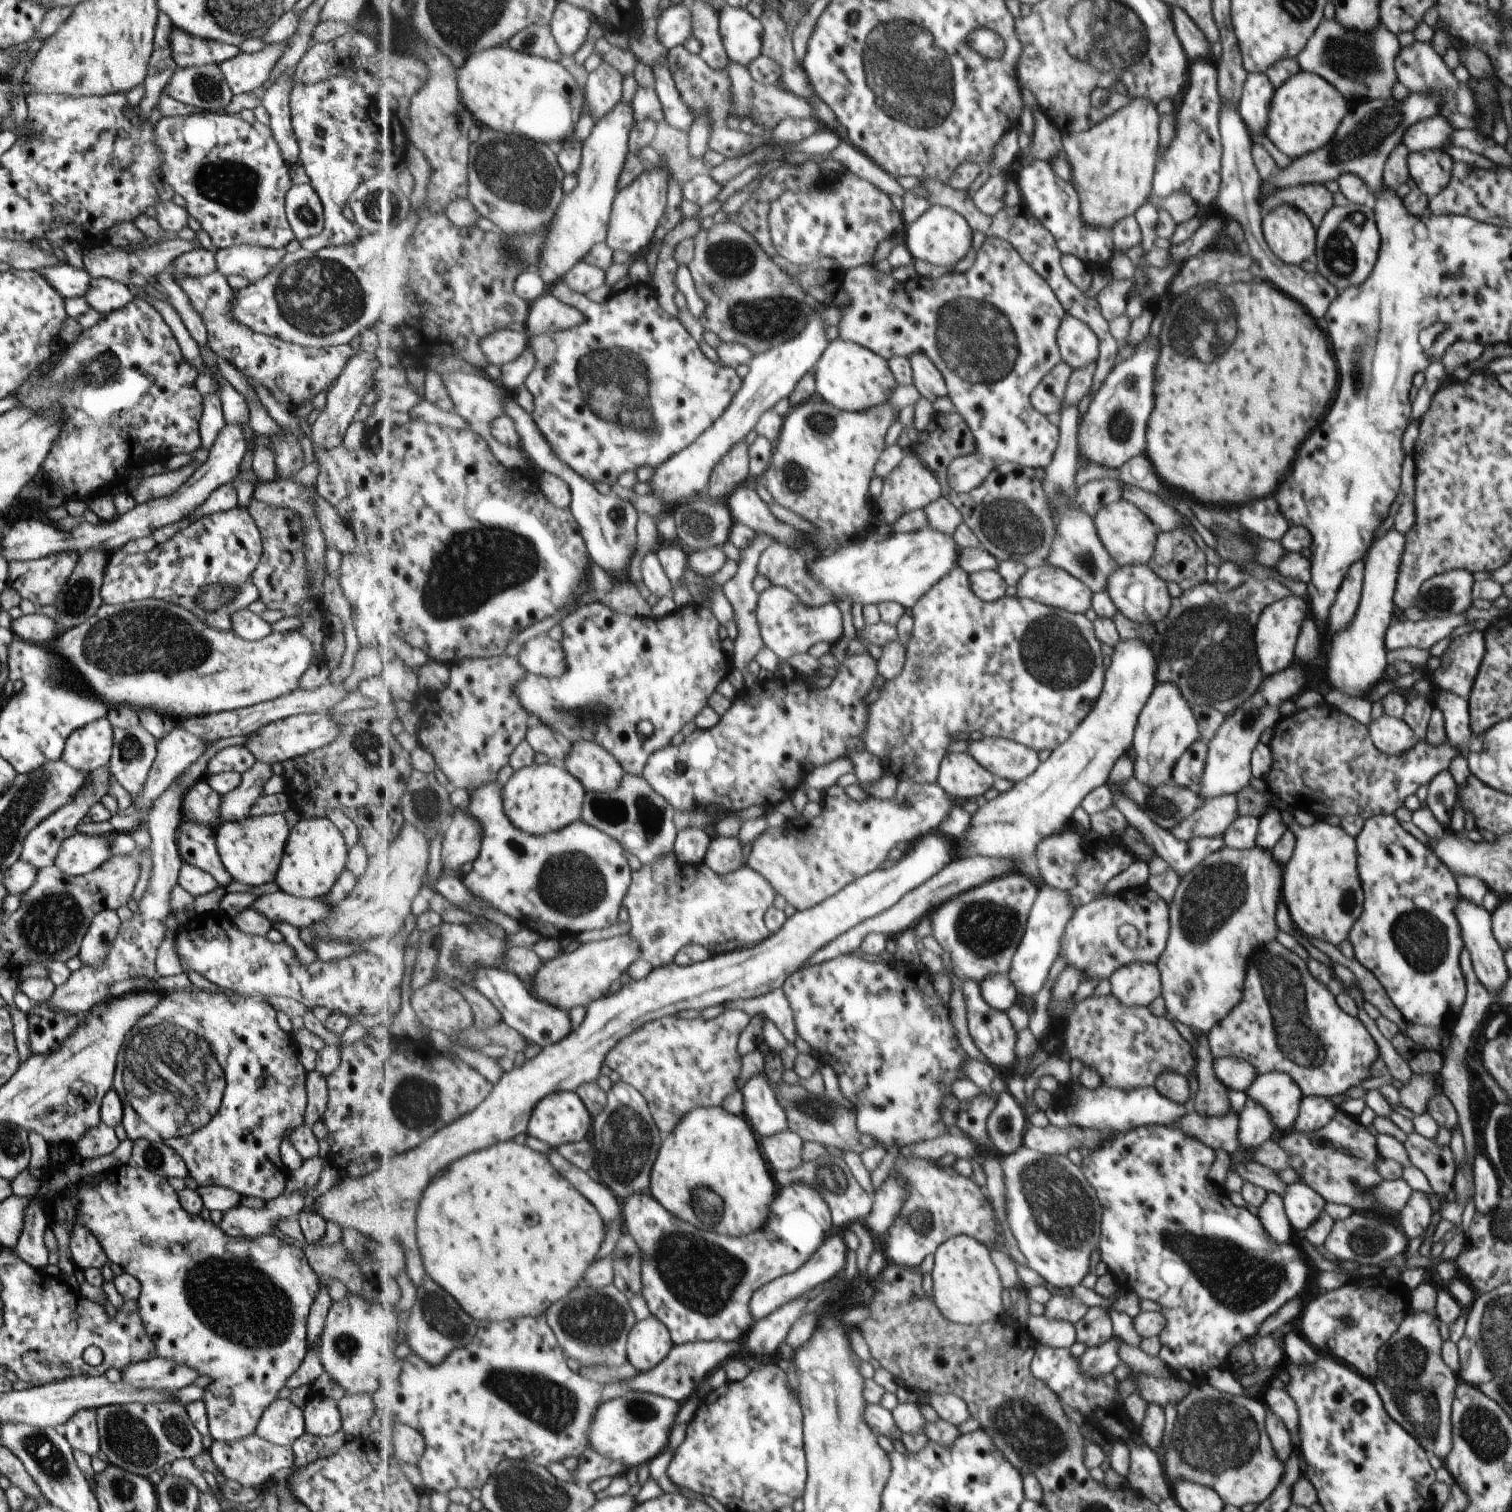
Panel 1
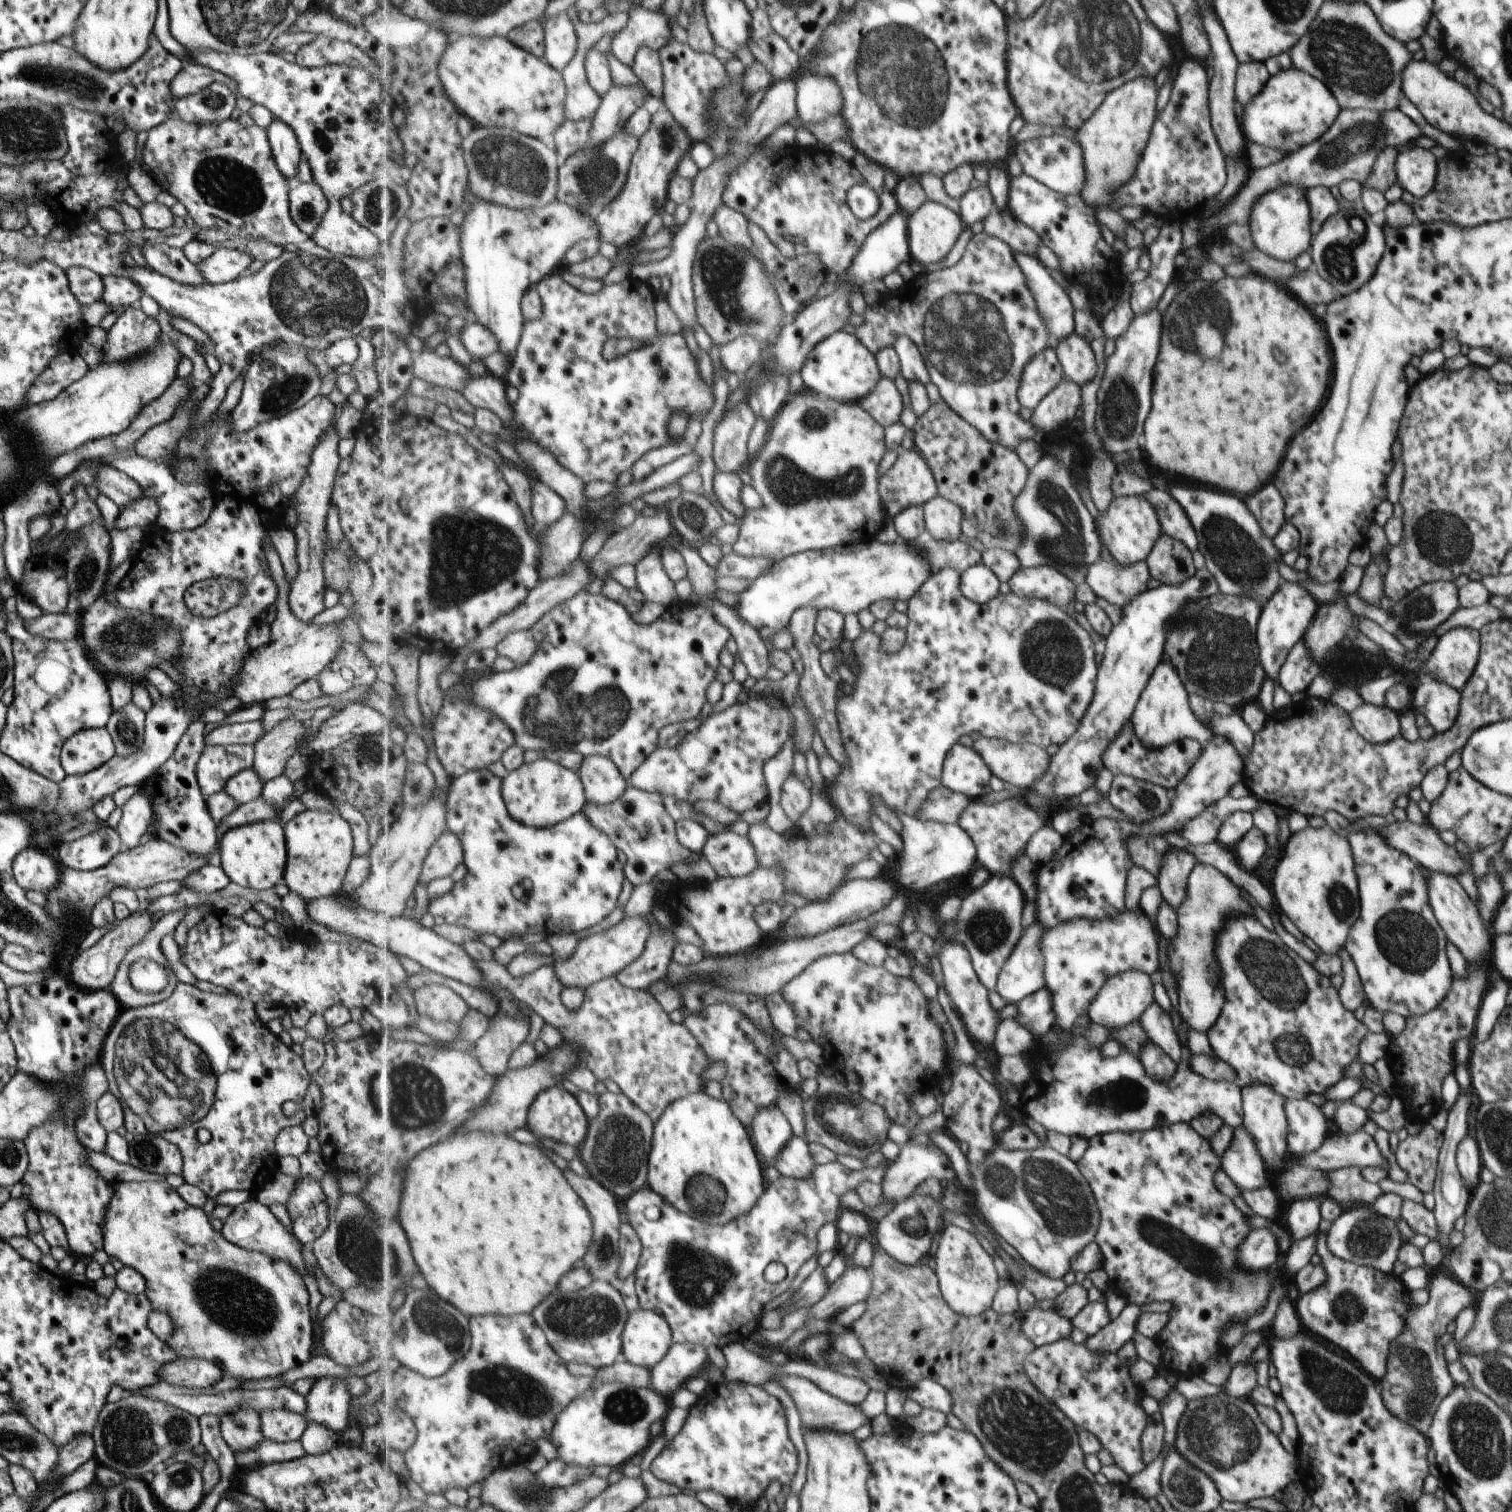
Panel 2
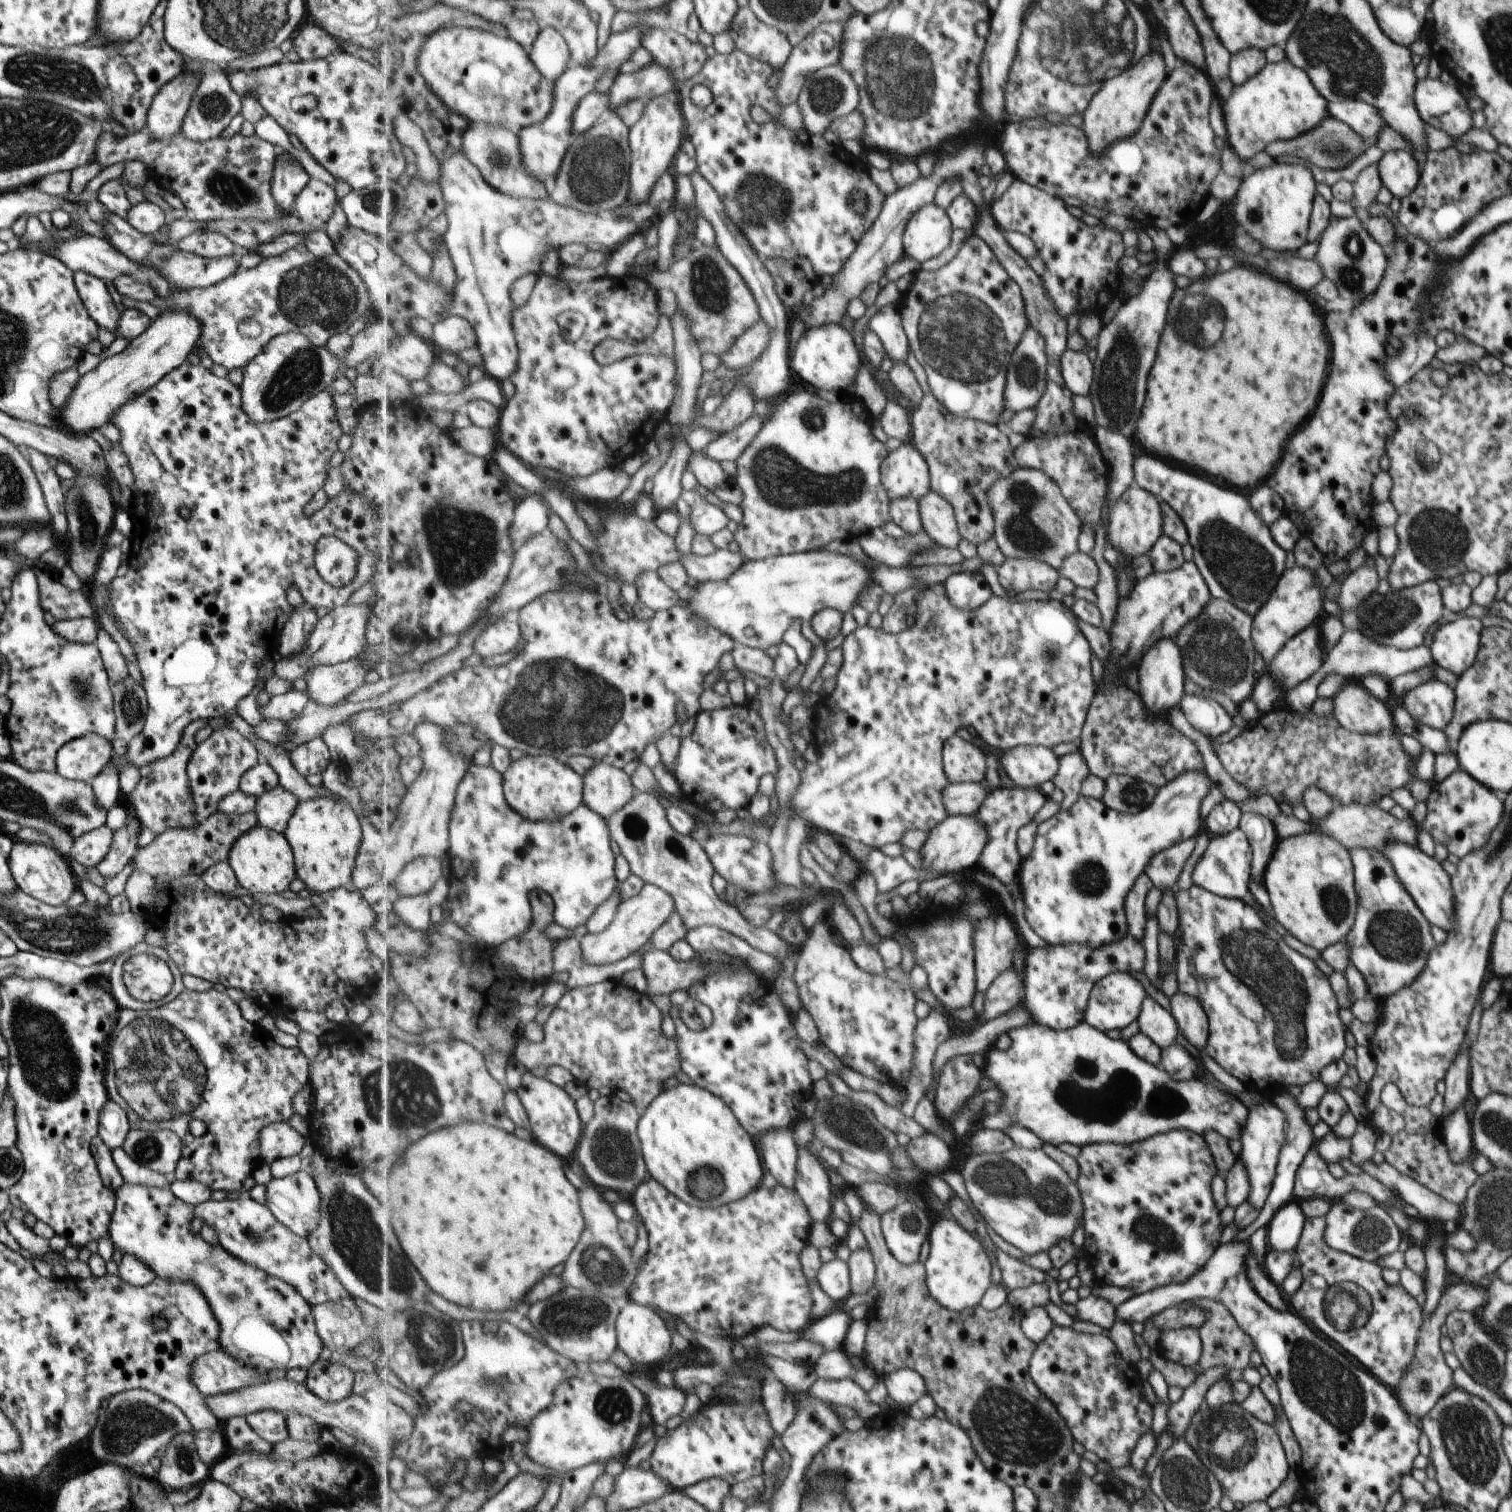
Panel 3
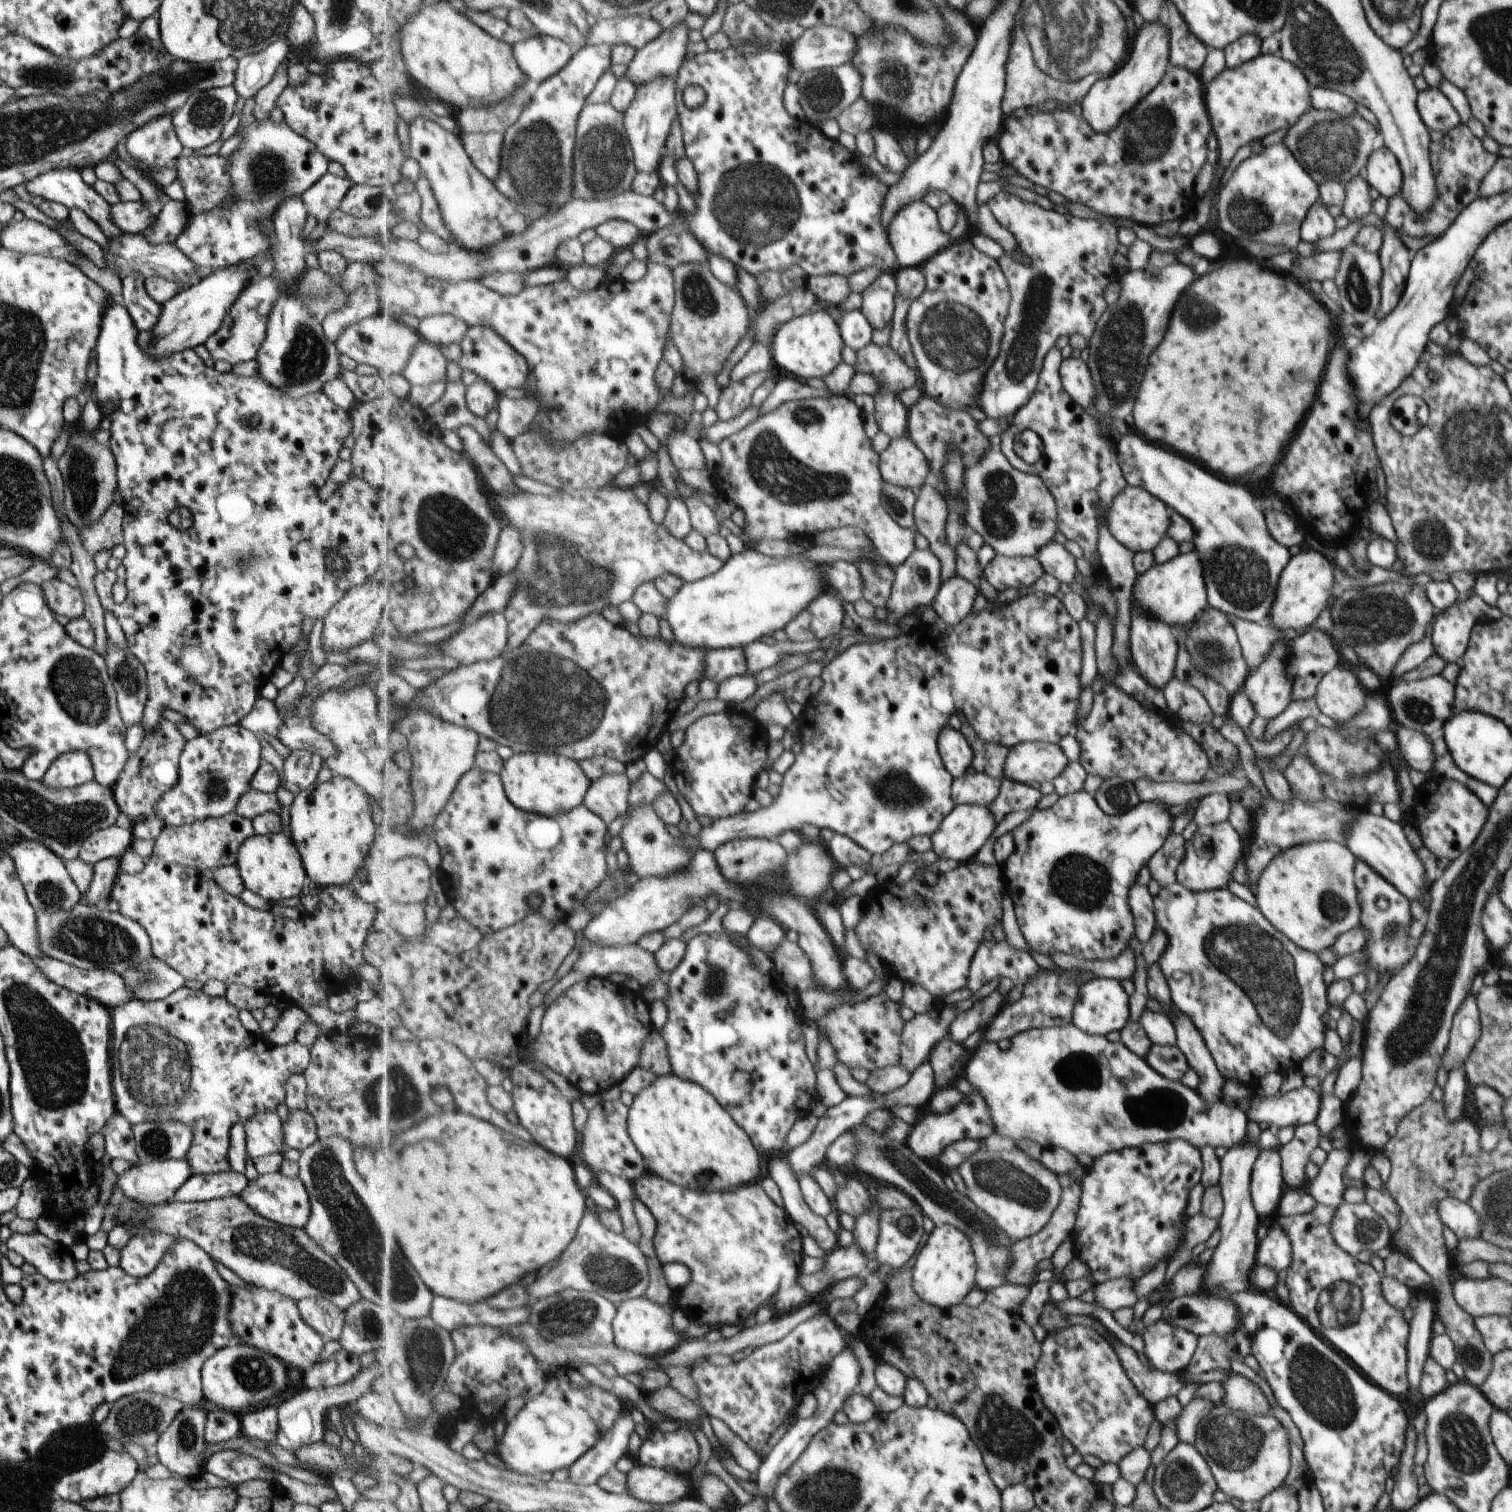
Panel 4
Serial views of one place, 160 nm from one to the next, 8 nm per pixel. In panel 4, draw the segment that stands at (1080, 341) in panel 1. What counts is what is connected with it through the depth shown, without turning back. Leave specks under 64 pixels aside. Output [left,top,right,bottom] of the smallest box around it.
[1059,354,1096,407]

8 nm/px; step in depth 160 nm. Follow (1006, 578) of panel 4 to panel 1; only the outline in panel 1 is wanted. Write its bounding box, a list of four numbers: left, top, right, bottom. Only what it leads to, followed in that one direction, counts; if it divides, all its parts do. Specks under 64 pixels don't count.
[1017,567,1093,614]

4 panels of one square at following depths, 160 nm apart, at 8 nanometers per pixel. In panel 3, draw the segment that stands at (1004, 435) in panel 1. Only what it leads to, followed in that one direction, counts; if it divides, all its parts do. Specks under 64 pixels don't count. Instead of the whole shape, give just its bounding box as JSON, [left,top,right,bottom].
[898,233,1031,426]

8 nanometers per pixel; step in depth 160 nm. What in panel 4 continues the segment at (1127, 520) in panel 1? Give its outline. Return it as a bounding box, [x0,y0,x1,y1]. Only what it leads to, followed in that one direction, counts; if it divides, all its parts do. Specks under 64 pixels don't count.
[1106,484,1169,550]

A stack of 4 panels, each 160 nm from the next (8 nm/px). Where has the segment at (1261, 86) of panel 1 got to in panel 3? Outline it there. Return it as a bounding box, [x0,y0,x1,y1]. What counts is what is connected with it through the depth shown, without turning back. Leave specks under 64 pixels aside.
[1228,48,1267,86]

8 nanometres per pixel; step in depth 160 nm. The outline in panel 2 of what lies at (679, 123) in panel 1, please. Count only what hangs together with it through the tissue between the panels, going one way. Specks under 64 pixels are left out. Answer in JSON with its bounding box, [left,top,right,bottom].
[632,45,665,102]

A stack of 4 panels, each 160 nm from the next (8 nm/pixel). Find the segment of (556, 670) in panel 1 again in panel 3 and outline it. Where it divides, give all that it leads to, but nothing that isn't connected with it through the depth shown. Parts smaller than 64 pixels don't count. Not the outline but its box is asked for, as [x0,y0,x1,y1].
[474,617,523,658]

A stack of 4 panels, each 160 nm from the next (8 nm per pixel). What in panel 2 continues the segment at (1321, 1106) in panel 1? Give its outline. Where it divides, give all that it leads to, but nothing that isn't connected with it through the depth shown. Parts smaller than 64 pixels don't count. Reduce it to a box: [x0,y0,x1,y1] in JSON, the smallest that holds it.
[1285,1099,1328,1160]

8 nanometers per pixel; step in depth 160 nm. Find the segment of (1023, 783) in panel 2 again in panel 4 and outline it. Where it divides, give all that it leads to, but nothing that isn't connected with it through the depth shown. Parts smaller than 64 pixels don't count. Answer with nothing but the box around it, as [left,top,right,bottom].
[1004,741,1068,784]

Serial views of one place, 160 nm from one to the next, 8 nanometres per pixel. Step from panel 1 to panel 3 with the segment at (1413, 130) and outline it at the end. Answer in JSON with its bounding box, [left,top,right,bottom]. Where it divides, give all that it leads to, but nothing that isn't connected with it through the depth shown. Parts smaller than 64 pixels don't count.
[1329,100,1387,146]

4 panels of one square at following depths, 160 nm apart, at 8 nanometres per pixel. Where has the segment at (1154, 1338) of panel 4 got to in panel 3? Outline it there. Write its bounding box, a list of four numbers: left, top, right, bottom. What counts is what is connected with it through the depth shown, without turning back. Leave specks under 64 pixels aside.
[1158,1327,1203,1367]

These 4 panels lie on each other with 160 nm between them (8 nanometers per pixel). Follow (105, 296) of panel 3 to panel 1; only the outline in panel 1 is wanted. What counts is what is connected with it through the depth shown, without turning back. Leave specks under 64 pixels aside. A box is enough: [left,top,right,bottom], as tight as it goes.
[36,263,91,299]

